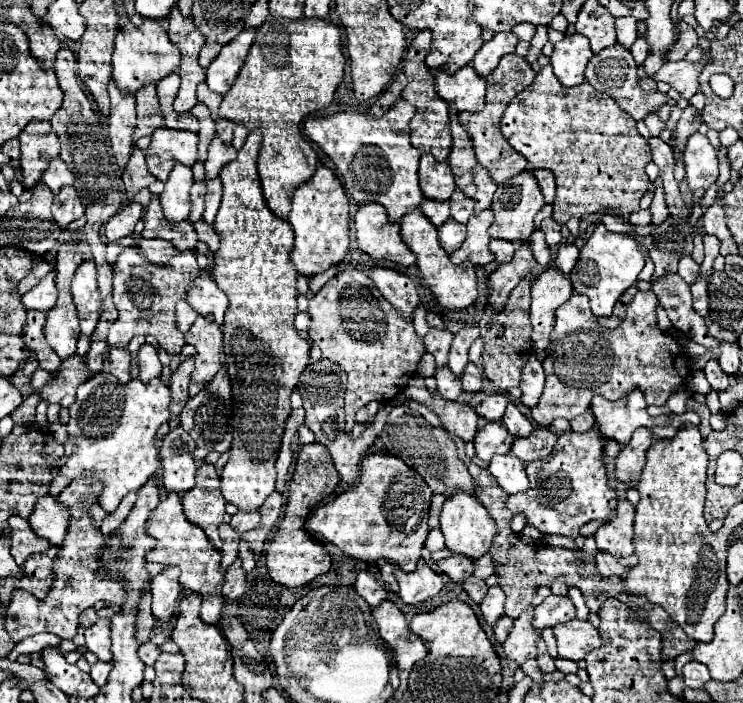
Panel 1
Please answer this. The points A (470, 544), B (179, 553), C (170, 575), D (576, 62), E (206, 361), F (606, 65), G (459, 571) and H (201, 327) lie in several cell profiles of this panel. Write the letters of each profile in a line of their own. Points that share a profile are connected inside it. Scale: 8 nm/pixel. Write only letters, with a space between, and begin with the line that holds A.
A
B
C
D
E H
F
G

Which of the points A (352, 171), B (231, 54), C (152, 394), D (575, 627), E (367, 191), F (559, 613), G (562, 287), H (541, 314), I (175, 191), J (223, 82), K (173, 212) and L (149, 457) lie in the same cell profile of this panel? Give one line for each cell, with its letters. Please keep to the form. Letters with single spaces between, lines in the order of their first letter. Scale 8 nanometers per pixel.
A E
B J
C L
D
F
G H
I K

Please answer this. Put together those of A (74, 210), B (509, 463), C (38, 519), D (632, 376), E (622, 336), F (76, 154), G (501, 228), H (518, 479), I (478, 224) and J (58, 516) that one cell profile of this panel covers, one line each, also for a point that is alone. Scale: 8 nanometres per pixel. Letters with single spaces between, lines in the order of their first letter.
A
B H
C J
D E
F
G
I

